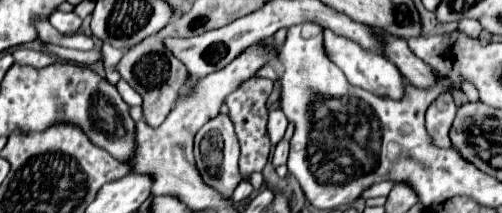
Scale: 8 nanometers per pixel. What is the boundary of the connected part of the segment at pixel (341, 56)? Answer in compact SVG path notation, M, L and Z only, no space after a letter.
M324 30L324 50L326 50L326 56L330 58L330 62L334 62L346 74L350 84L360 86L360 88L364 88L372 94L378 94L378 96L402 98L402 84L406 82L404 76L400 74L400 70L390 60L380 56L378 52L366 50L360 44L356 44L354 40L338 36L332 30Z

